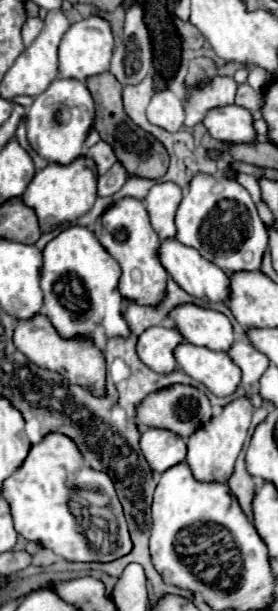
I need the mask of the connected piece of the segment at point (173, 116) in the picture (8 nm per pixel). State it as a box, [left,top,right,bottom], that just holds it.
[146,89,184,133]

